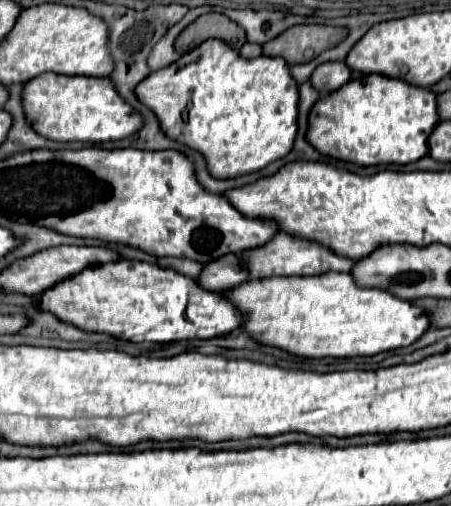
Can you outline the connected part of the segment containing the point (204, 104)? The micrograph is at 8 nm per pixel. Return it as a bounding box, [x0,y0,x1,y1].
[135,39,297,179]

